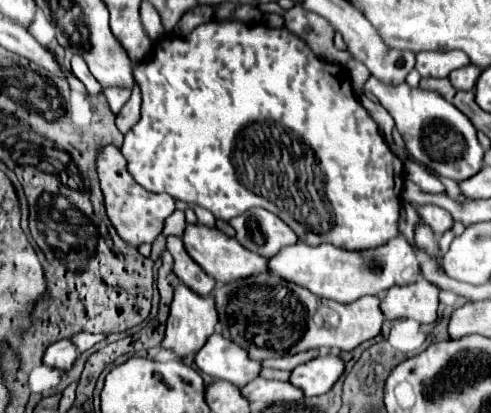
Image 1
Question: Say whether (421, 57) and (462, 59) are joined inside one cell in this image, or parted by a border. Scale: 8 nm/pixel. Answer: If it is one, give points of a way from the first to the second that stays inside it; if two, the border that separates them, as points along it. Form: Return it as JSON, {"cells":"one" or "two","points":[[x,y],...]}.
{"cells":"one","points":[[441,60]]}

